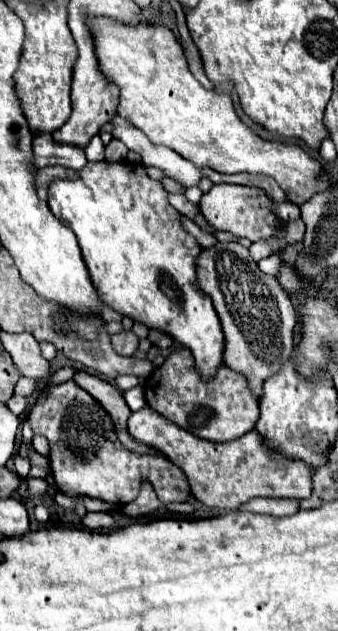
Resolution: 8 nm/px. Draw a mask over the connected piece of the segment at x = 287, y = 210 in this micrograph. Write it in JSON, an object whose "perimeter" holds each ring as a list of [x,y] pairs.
{"perimeter":[[[275,202],[273,210],[275,210],[275,214],[277,214],[281,220],[285,220],[285,222],[299,218],[299,208],[297,208],[295,204],[291,204],[291,202],[287,202],[287,204],[277,204],[277,202]]]}

